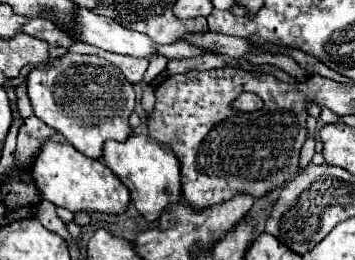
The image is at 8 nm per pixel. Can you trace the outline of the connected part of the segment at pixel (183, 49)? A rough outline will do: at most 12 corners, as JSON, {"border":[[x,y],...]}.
{"border":[[187,41],[155,45],[157,55],[167,59],[189,59],[207,53]]}

